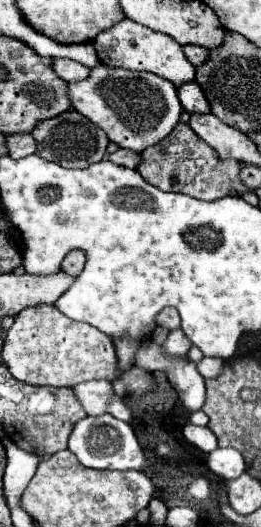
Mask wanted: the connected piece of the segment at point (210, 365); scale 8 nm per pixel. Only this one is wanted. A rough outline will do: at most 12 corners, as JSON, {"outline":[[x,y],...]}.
{"outline":[[202,357],[196,369],[204,377],[216,377],[222,363],[220,359]]}

